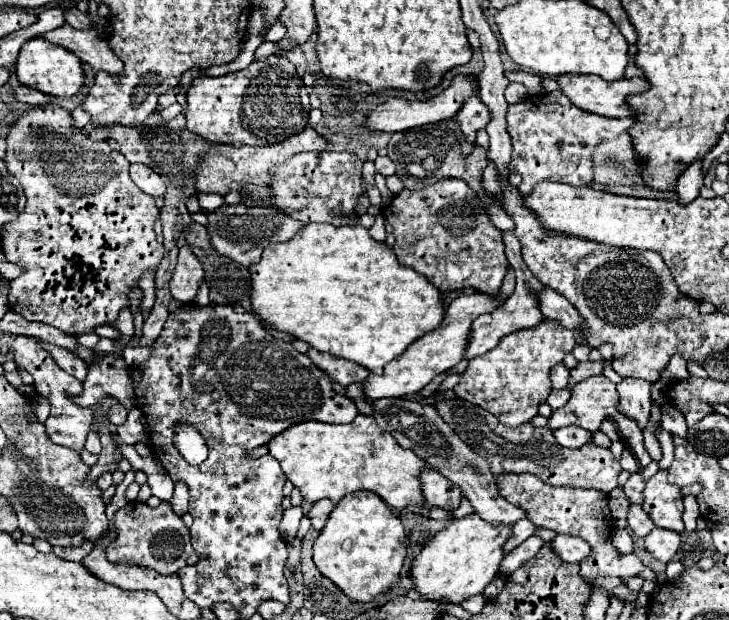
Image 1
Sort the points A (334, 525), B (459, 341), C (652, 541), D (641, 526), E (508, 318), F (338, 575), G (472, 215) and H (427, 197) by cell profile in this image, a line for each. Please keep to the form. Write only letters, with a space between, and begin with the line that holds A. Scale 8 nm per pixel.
A F
B
C
D
E
G H

